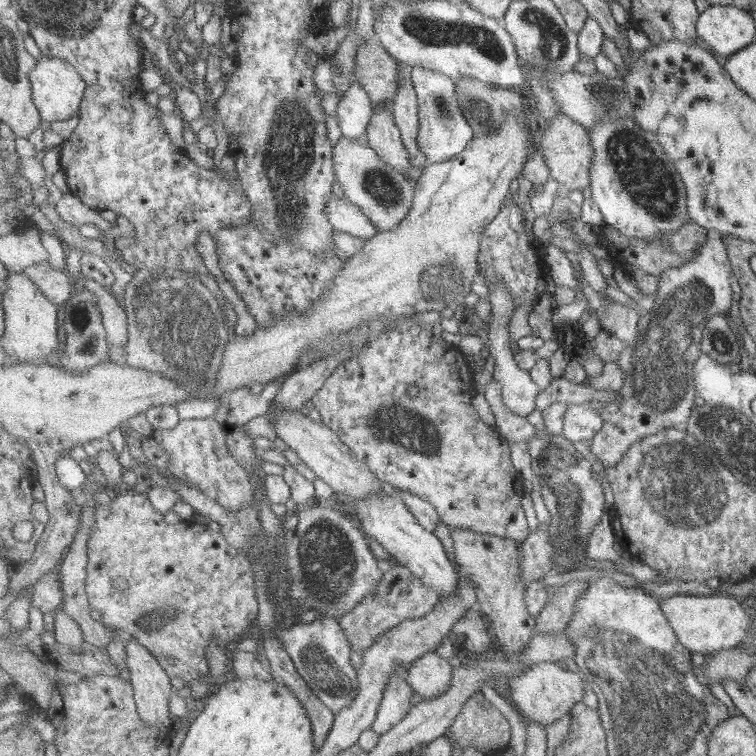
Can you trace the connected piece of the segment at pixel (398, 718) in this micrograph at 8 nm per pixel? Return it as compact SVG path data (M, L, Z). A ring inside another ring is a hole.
M399 666L397 672L393 672L389 686L385 688L382 704L372 729L379 734L385 734L399 724L418 701L415 690L407 682L408 671Z

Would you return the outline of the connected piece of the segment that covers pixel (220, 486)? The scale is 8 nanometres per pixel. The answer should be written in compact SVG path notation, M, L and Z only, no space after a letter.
M212 417L179 420L172 429L155 429L153 434L167 434L161 436L161 442L165 442L165 438L169 442L169 476L205 492L207 497L216 500L227 511L237 512L249 502L254 502L256 490L250 474L231 456L225 444L225 432Z

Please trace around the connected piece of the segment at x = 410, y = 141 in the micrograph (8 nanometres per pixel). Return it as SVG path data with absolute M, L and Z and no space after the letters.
M403 66L400 70L398 82L399 94L390 107L395 114L395 122L402 132L403 142L407 147L409 159L413 166L425 168L430 161L426 154L417 146L417 132L419 132L419 116L417 116L417 92L411 82L411 67Z

